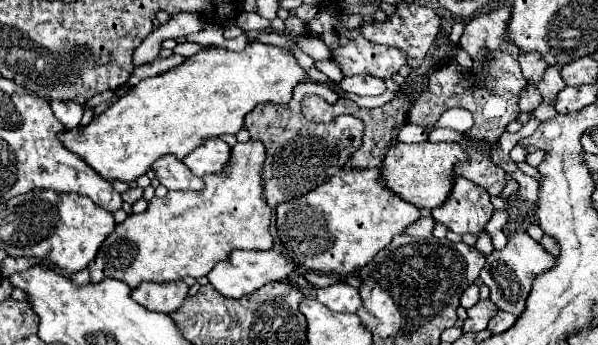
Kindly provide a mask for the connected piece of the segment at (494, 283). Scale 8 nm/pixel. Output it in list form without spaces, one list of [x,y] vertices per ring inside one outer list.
[[[512,232],[508,236],[508,244],[502,250],[494,250],[486,256],[486,266],[482,268],[480,278],[490,288],[490,300],[498,306],[498,310],[520,316],[534,278],[554,266],[556,258],[546,252],[538,240],[534,240],[528,232]]]

